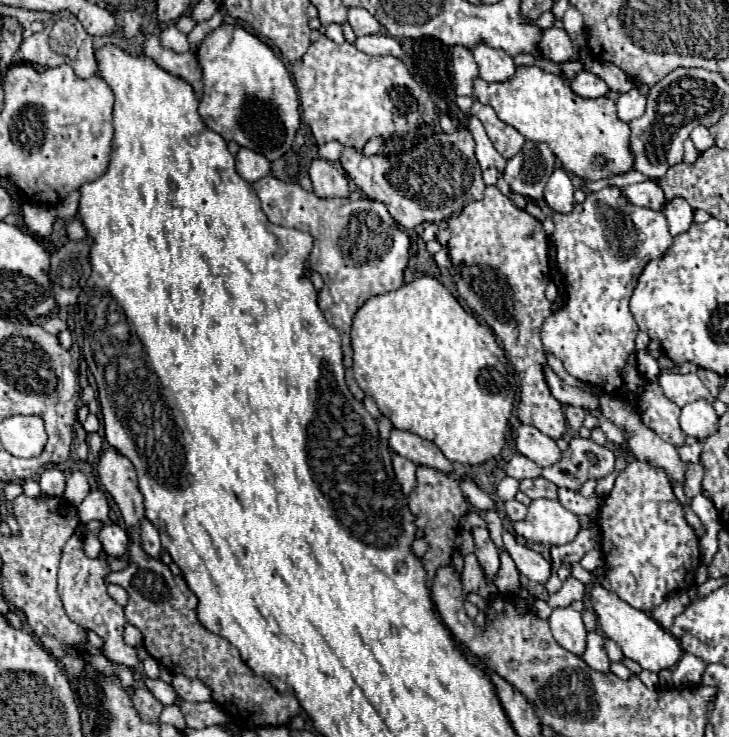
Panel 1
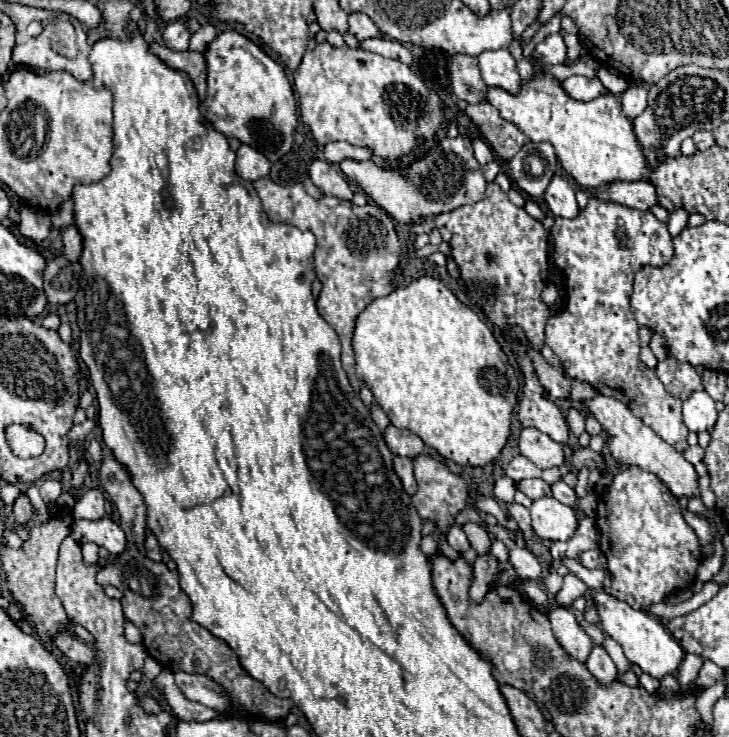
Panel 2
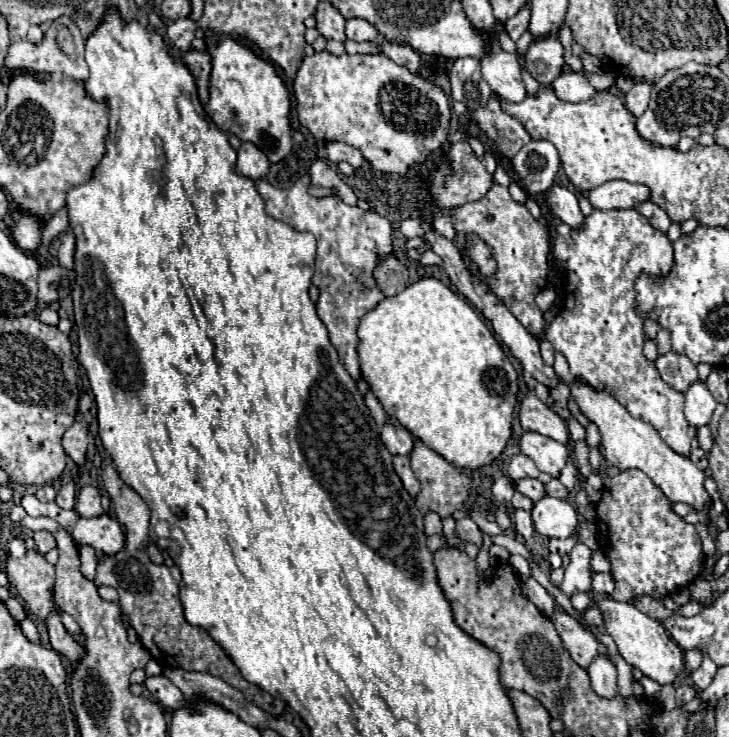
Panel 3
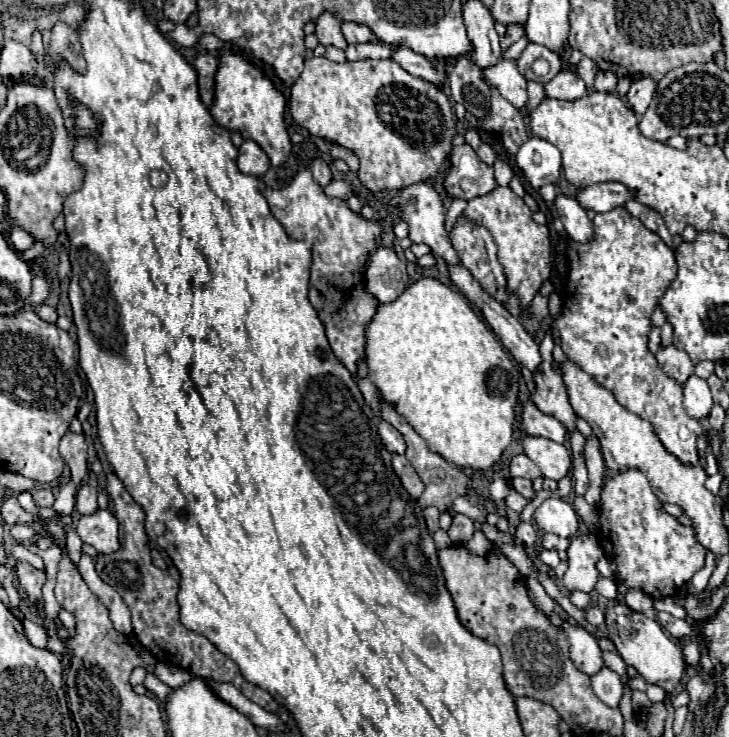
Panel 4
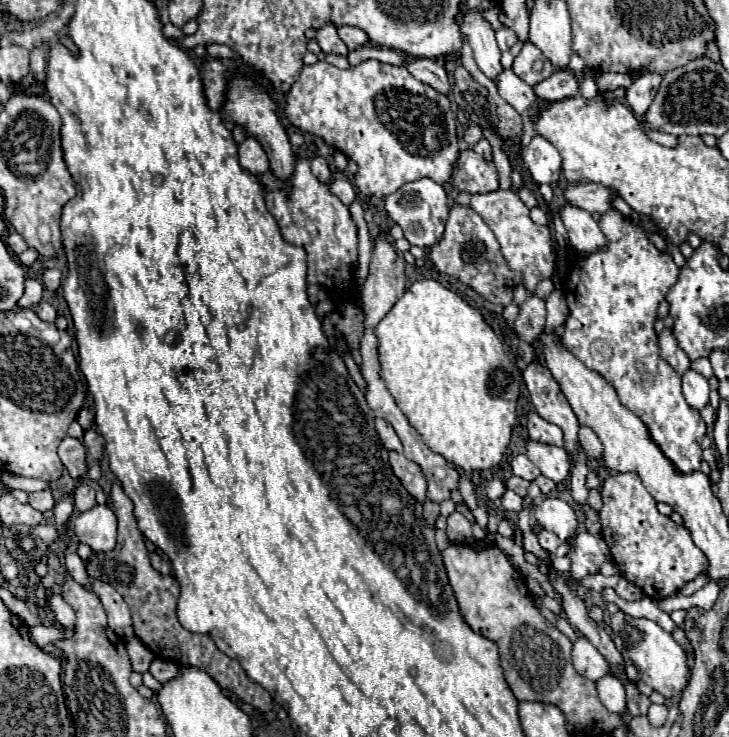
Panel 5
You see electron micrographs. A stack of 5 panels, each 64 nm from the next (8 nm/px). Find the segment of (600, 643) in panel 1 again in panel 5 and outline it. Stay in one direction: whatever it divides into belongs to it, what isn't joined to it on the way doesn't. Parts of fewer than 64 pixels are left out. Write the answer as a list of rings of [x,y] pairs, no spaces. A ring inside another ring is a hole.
[[[606,674],[600,680],[596,680],[596,690],[598,690],[598,698],[602,700],[602,704],[616,714],[624,714],[626,712],[626,692],[624,692],[624,684],[612,676]]]

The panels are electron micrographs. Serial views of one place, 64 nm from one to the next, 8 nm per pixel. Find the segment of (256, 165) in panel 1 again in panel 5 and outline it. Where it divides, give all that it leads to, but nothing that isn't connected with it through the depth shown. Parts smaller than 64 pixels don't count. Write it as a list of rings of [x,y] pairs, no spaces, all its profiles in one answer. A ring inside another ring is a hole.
[[[246,138],[238,146],[238,162],[246,172],[250,172],[254,176],[262,176],[262,174],[266,174],[270,170],[268,156],[254,138]]]

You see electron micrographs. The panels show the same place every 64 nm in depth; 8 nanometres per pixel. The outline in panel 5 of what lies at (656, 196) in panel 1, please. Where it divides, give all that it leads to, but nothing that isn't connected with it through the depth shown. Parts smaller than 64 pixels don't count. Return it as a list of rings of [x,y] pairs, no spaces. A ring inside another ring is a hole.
[[[580,182],[576,186],[570,186],[564,190],[564,198],[572,204],[576,204],[578,208],[594,214],[604,214],[612,208],[612,198],[616,198],[618,192],[612,188],[606,188],[602,184],[594,184],[594,182]]]

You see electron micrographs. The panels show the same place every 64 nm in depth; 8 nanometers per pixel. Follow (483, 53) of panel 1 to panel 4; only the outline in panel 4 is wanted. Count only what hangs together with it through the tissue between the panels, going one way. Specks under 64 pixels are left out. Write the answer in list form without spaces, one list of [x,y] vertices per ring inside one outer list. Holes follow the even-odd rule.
[[[500,58],[496,64],[484,68],[484,80],[494,86],[514,108],[522,108],[528,102],[526,78],[518,72],[516,60]]]

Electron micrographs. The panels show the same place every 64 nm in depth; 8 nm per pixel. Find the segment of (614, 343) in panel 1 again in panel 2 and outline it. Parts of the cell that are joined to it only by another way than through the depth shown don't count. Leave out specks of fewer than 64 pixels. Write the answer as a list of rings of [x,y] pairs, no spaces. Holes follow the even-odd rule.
[[[590,196],[588,206],[578,212],[576,218],[556,218],[554,228],[550,232],[554,240],[554,262],[560,270],[566,272],[566,290],[568,290],[568,304],[566,310],[554,314],[546,322],[546,346],[562,360],[564,370],[582,382],[588,382],[596,388],[596,392],[604,396],[612,396],[622,400],[646,426],[650,426],[662,440],[674,446],[678,452],[688,448],[686,436],[688,428],[682,422],[682,402],[674,396],[668,396],[666,388],[660,384],[656,370],[646,368],[640,362],[640,344],[638,344],[638,330],[632,310],[630,310],[630,294],[634,274],[642,266],[664,266],[672,258],[672,236],[662,220],[658,220],[652,212],[642,212],[634,208],[626,208],[616,202],[600,200]]]

